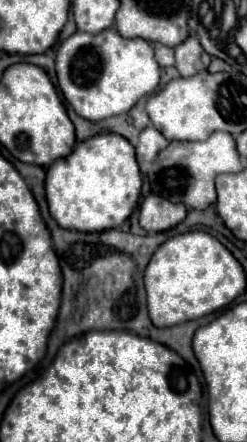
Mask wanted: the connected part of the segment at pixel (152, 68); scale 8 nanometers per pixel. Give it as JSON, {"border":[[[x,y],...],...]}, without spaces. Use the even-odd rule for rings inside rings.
{"border":[[[108,28],[96,36],[86,32],[74,32],[68,40],[62,42],[62,46],[56,52],[56,74],[58,86],[68,104],[76,110],[78,116],[92,122],[128,112],[142,96],[150,94],[160,84],[160,66],[154,58],[152,44],[142,38],[122,38],[116,28]]]}

